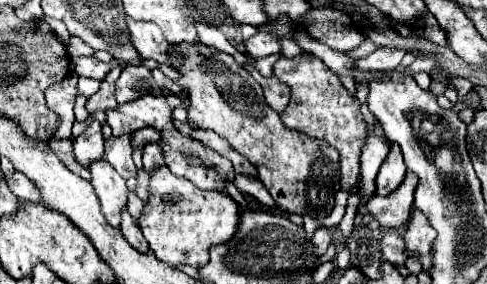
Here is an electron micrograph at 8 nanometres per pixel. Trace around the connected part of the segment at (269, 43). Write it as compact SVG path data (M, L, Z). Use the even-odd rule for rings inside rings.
M257 33L253 37L249 37L245 43L245 53L251 57L251 59L261 59L261 57L267 57L267 55L273 55L273 53L279 53L279 43L275 41L275 37L267 35L267 33Z

